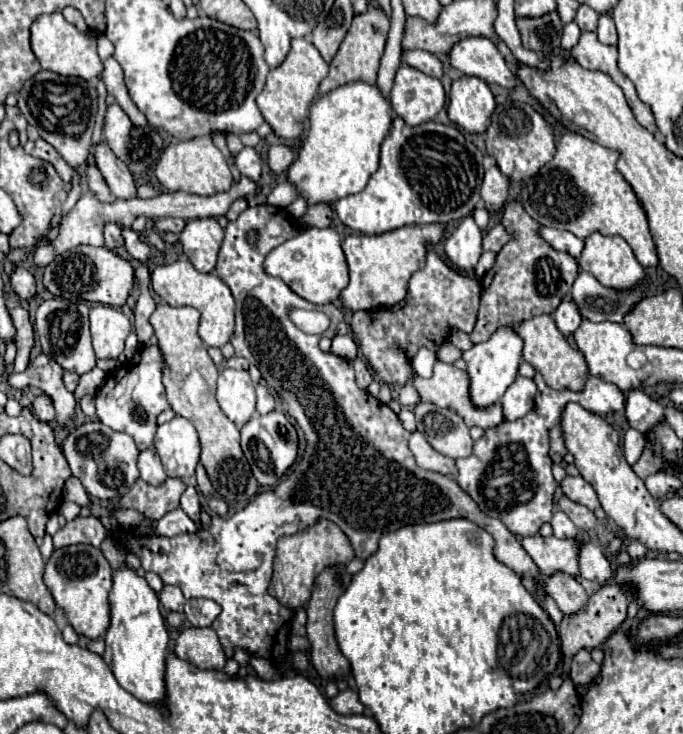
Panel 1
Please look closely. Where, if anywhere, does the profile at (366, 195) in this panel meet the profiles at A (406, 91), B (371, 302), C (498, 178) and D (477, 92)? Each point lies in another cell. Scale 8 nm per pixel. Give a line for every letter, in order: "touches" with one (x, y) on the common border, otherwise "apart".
A: touches (410, 125)
B: touches (398, 227)
C: touches (481, 184)
D: touches (459, 128)

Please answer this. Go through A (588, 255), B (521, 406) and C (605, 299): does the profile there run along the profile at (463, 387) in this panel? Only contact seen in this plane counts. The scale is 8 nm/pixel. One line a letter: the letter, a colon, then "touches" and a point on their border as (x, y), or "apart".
A: apart
B: touches (502, 410)
C: apart

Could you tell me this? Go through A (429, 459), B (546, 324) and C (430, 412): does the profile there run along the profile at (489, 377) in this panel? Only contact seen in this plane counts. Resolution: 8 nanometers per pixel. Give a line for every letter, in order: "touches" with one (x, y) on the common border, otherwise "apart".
A: apart
B: touches (522, 341)
C: apart

